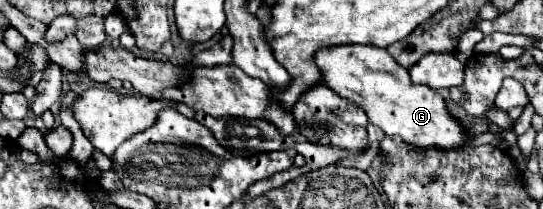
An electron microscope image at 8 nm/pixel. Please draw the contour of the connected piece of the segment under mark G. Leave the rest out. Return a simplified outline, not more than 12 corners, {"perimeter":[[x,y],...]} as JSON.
{"perimeter":[[323,47],[321,81],[385,135],[457,149],[443,97],[387,49]]}

